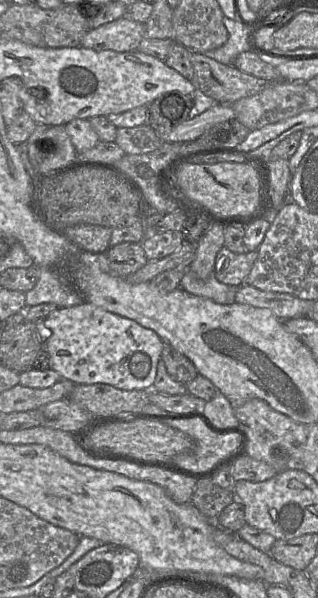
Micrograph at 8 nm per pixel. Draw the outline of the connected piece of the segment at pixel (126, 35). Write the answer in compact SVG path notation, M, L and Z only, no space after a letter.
M123 16L89 30L80 46L95 51L127 52L137 50L144 37L145 24Z

